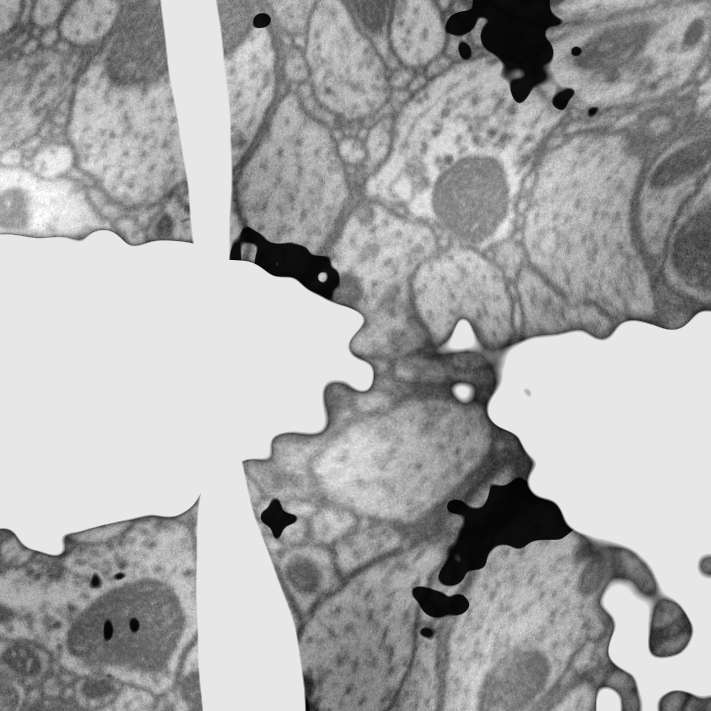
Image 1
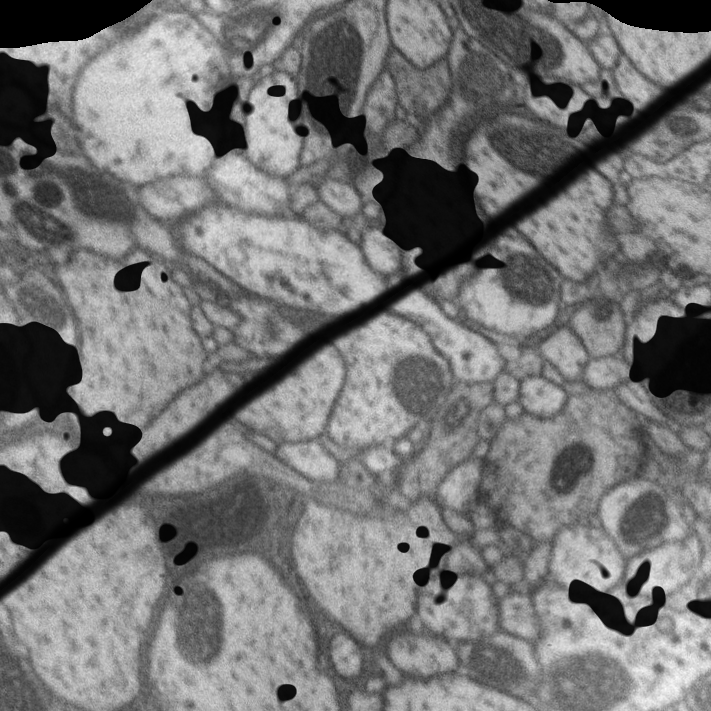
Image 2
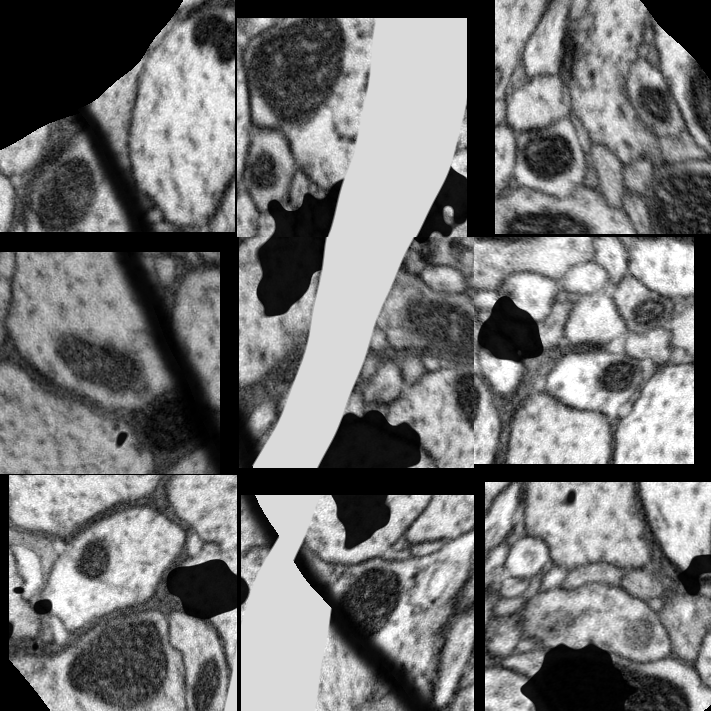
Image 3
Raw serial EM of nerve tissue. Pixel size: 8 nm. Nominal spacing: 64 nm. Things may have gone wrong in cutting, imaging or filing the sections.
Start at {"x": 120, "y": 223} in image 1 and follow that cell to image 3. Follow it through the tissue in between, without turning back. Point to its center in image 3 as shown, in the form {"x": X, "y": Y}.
{"x": 648, "y": 344}

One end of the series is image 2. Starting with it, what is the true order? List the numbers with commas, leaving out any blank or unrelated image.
2, 3, 1

